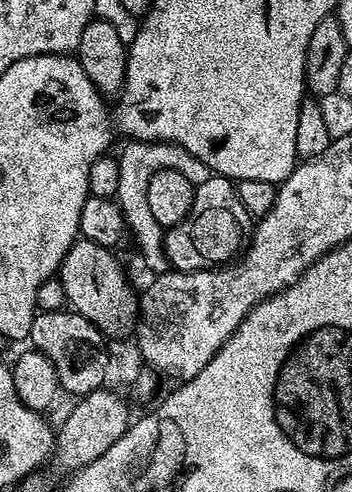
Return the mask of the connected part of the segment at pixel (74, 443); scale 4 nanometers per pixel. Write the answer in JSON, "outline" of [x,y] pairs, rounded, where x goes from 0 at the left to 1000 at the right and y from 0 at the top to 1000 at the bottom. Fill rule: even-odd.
{"outline":[[[287,787],[213,817],[205,841],[182,856],[173,872],[153,880],[153,937],[162,937],[190,957],[213,957],[267,941],[278,925],[293,925],[347,884],[369,862],[364,848],[364,823],[330,799],[315,799],[307,787]]]}

